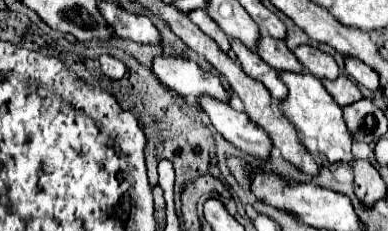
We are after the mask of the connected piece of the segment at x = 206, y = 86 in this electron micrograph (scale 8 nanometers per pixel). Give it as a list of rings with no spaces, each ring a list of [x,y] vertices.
[[[161,55],[153,61],[153,73],[165,87],[183,99],[199,99],[203,95],[209,95],[223,103],[231,101],[231,91],[221,85],[219,77],[199,69],[195,61]]]

